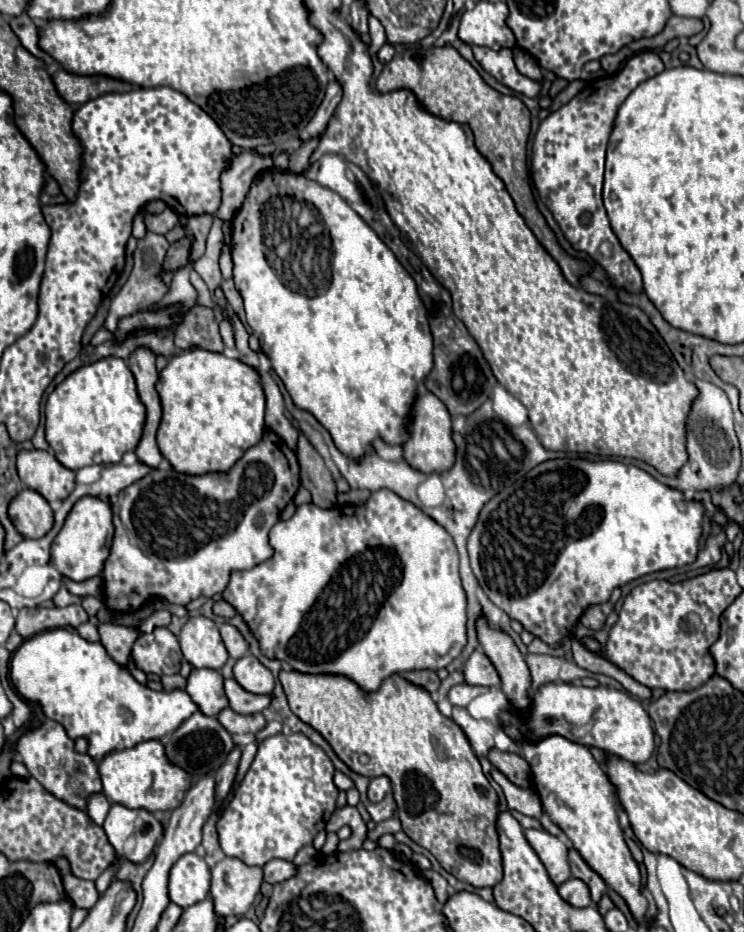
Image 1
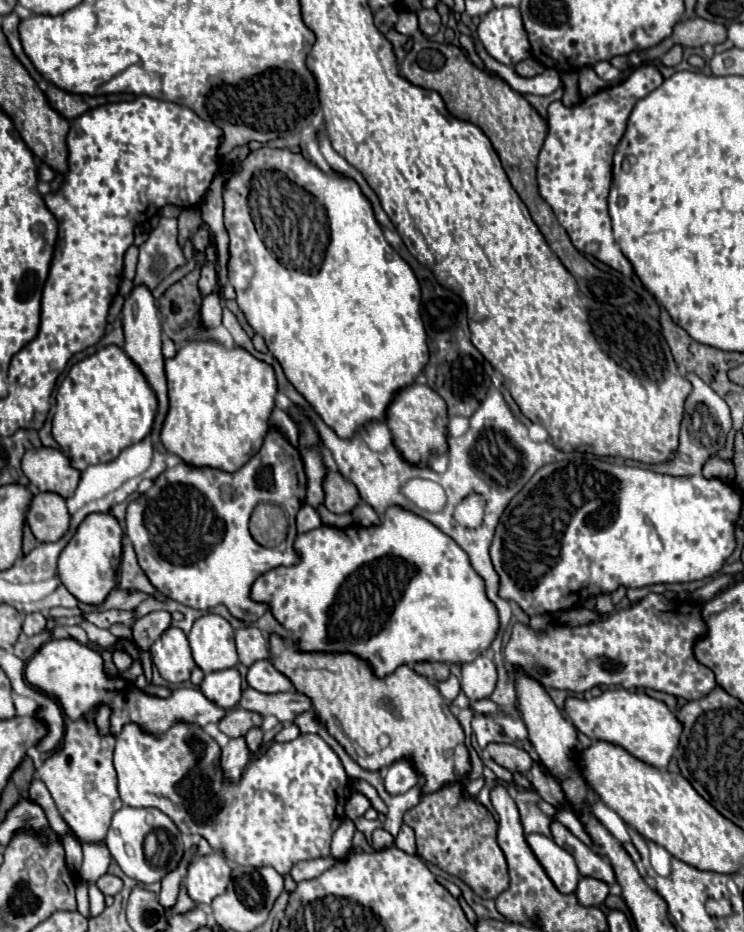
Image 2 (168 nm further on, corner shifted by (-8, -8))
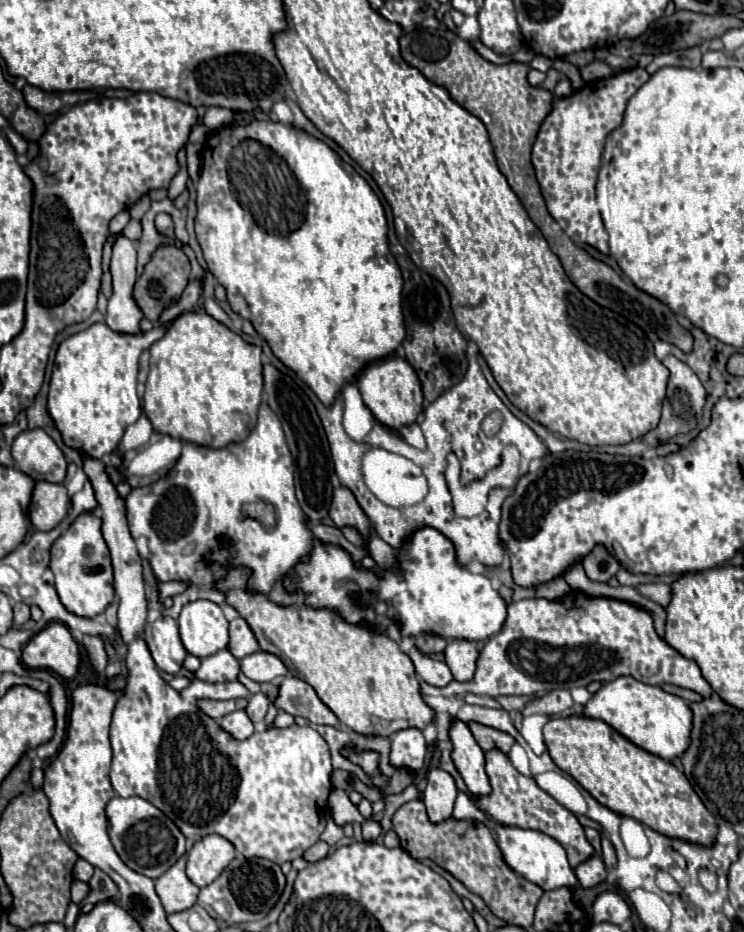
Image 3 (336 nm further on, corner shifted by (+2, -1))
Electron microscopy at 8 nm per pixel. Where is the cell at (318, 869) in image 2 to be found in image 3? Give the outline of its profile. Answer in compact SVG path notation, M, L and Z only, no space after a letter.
M318 841L318 843L314 843L314 845L304 853L304 857L306 857L308 861L320 861L320 859L324 859L328 853L330 853L330 845L328 845L326 841Z

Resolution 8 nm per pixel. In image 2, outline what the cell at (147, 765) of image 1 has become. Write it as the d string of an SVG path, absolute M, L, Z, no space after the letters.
M126 724L122 728L122 734L116 738L116 748L114 748L114 768L118 772L118 792L120 798L126 806L132 808L158 808L162 810L176 826L182 834L200 834L208 840L208 844L216 850L222 852L226 856L228 862L236 862L242 866L252 866L252 868L262 868L262 866L272 866L278 874L286 876L292 868L292 864L300 862L300 860L314 860L314 858L322 858L330 854L330 840L332 834L336 832L336 828L342 824L344 818L344 804L350 796L350 780L346 776L346 772L342 774L342 762L340 758L334 754L334 750L318 736L318 734L300 734L296 740L292 742L284 742L284 744L270 744L262 756L254 758L248 762L248 766L242 772L242 782L240 784L232 784L232 782L224 782L222 780L222 770L220 770L220 748L216 744L216 740L212 736L208 736L202 728L196 728L194 724L176 724L176 728L170 728L168 734L156 738L156 736L148 736L146 732L142 732L136 724Z

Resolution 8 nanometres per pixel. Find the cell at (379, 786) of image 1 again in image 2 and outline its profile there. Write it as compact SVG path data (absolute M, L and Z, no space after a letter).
M398 760L396 764L392 764L386 770L384 786L386 786L388 794L392 794L392 796L404 794L414 784L418 784L418 776L416 776L416 772L412 772L412 764L408 764L408 760Z

